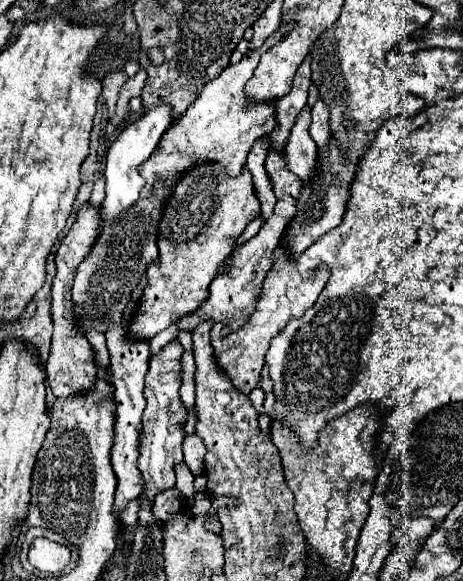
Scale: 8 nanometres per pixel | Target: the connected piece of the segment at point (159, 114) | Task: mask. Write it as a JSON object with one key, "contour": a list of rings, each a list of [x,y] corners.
{"contour":[[[168,105],[156,107],[148,111],[144,117],[132,121],[112,143],[106,155],[106,169],[104,169],[104,179],[106,179],[106,197],[100,205],[100,225],[98,225],[98,235],[104,231],[104,225],[112,225],[112,221],[124,213],[124,209],[132,207],[140,199],[140,189],[144,189],[144,177],[140,177],[140,165],[148,161],[148,157],[154,153],[156,145],[160,143],[162,135],[166,129],[172,125],[170,109]]]}

